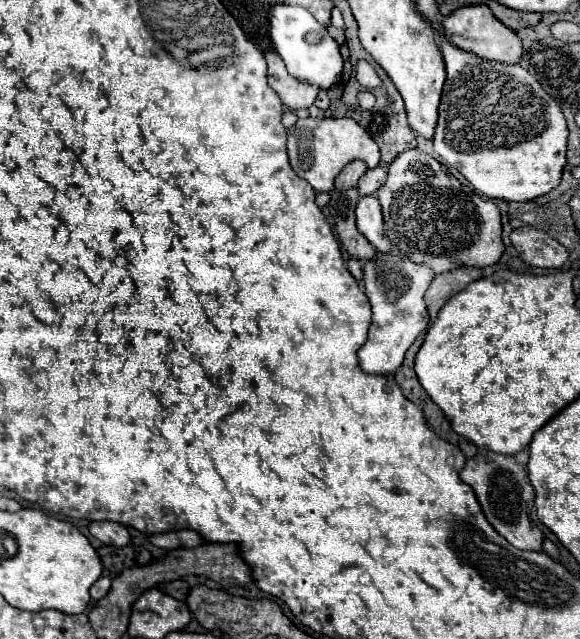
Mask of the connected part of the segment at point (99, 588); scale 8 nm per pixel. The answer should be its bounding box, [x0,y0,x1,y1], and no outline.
[91,576,111,600]

